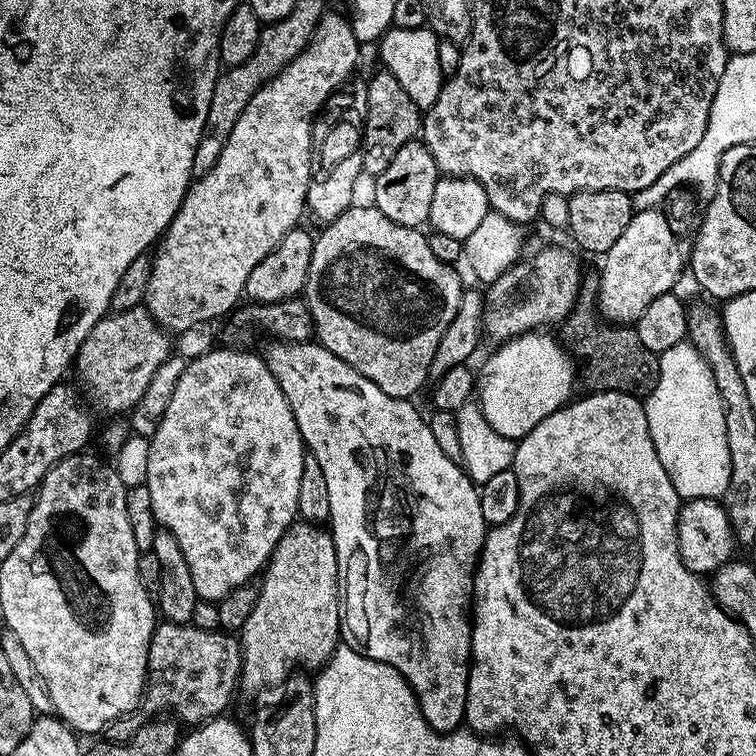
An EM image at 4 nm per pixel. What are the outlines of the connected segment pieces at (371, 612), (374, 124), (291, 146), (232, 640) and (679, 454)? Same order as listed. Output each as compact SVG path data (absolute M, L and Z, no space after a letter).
M272 342L269 348L262 352L264 364L270 370L270 374L274 374L274 378L278 382L278 386L282 390L282 394L286 394L286 402L290 402L290 410L294 414L294 422L298 422L298 430L300 436L304 440L304 447L314 458L318 458L318 466L322 466L322 475L326 477L326 487L330 493L330 531L332 533L332 544L336 548L336 557L342 569L342 619L340 622L340 634L343 643L347 647L353 648L358 654L362 654L371 660L377 660L383 664L389 664L394 670L398 670L398 674L402 674L402 678L408 685L412 687L412 693L416 695L416 700L420 703L422 714L426 718L428 725L435 732L454 732L464 724L464 711L466 710L466 686L468 685L468 665L472 659L472 587L476 581L476 565L480 562L480 551L484 549L484 537L488 535L490 528L485 524L482 518L482 506L480 505L480 490L471 477L465 472L464 468L453 457L442 454L438 441L432 433L431 423L423 416L418 409L412 405L411 399L399 400L390 394L386 394L382 390L378 390L378 386L374 386L374 382L370 382L370 378L366 378L362 374L358 374L358 370L354 370L354 366L350 366L346 362L342 362L342 358L338 358L338 354L330 354L330 350L326 350L319 342L305 342L302 344L293 344L291 342Z
M380 70L368 83L368 113L364 123L364 171L369 177L375 178L390 166L394 154L402 150L411 140L417 139L422 128L422 112L402 88L402 82L394 78L387 70Z
M325 11L307 48L298 53L274 79L263 84L254 94L254 98L250 98L250 102L246 102L246 110L242 110L238 122L234 122L234 130L230 130L230 138L226 138L226 146L222 146L222 154L218 154L218 162L214 162L211 170L206 175L199 177L189 187L180 208L176 211L176 217L169 222L168 229L155 245L152 269L150 270L150 286L145 292L143 307L148 309L150 315L158 321L161 328L175 334L175 332L184 332L187 328L196 328L199 324L206 323L207 320L216 320L219 316L221 318L227 317L241 303L246 278L250 278L250 270L254 270L254 266L258 266L258 262L262 262L262 258L266 258L266 254L270 254L270 250L274 250L274 246L278 246L278 242L282 242L282 238L286 238L290 229L301 223L300 215L305 215L308 187L314 175L314 169L312 169L312 164L314 168L314 117L323 109L328 97L337 88L353 79L354 73L352 71L355 70L356 63L360 60L360 52L362 52L362 46L354 38L351 19L345 13L343 16L340 12Z
M157 623L150 638L148 678L144 695L140 697L140 707L109 724L102 733L103 739L108 742L129 740L157 714L171 714L184 726L199 726L206 720L215 720L229 711L228 703L238 692L239 683L240 642L233 633L202 630L192 623Z
M687 339L659 353L659 357L658 382L652 393L642 400L646 422L650 426L650 438L654 438L654 450L658 450L658 462L662 462L666 474L670 474L670 482L674 482L674 490L680 495L681 501L716 500L728 490L730 446L726 446L726 418L714 374L706 358L702 358L700 351Z

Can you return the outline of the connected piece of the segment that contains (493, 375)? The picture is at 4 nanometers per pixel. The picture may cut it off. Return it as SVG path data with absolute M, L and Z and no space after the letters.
M547 331L523 332L513 340L505 340L481 368L478 368L478 403L486 422L506 438L519 442L542 418L557 412L573 399L572 387L578 384L578 368L573 357L559 339L547 336Z

